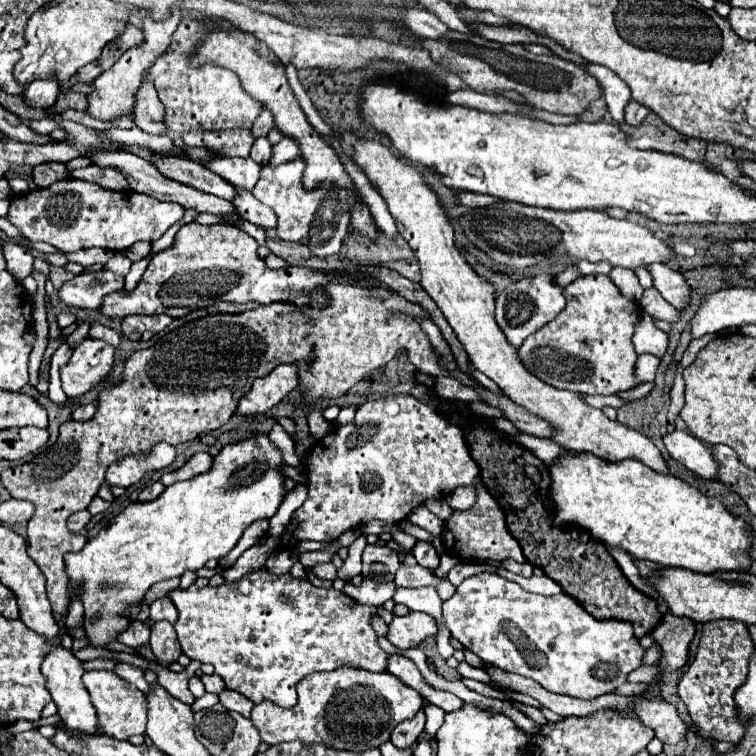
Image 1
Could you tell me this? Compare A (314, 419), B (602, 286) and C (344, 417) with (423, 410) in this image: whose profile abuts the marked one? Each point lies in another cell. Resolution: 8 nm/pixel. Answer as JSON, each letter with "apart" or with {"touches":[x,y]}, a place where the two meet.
{"A":{"touches":[325,434]},"B":"apart","C":{"touches":[349,422]}}

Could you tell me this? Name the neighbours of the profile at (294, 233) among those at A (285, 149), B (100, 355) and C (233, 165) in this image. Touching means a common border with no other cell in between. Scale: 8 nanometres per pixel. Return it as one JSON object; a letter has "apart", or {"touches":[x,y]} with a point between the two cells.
{"A":{"touches":[284,163]},"B":"apart","C":{"touches":[258,179]}}

